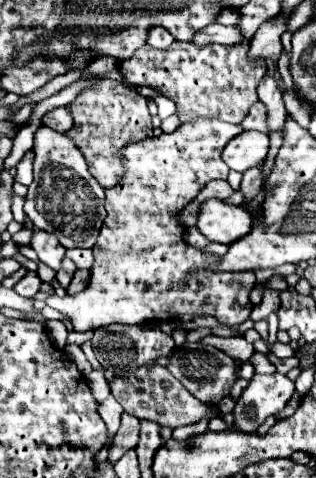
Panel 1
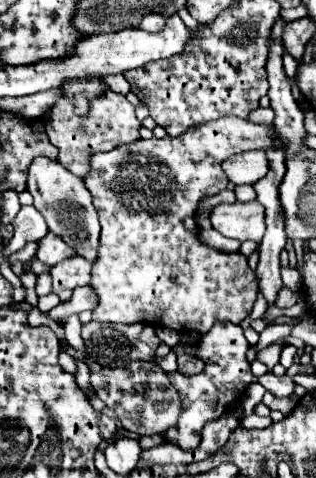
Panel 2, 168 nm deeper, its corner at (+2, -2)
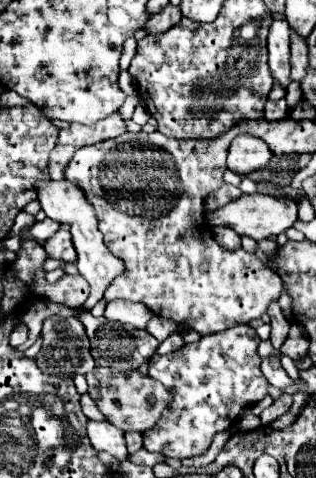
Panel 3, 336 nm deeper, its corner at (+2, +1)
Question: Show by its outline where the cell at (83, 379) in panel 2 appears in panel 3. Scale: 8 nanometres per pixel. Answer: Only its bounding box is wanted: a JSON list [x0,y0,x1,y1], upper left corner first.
[80,393,106,421]

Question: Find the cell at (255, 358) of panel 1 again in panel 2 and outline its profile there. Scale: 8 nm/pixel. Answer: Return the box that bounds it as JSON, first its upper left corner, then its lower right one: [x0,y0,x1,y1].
[258,338,286,370]

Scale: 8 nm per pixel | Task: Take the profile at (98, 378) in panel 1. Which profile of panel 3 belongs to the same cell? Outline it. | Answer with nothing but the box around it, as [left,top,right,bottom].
[36,179,124,311]

